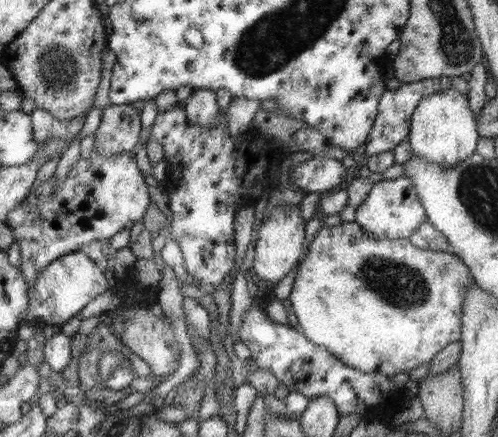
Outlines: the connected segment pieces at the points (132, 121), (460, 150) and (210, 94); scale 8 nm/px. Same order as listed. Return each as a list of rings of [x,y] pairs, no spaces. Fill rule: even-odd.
[[[131,103],[108,105],[95,132],[94,149],[103,155],[133,152],[140,140],[140,113]]]
[[[454,87],[426,96],[418,103],[409,130],[410,146],[414,154],[434,164],[440,164],[446,170],[472,156],[476,152],[480,137],[476,128],[476,116],[470,108],[468,97]]]
[[[194,89],[183,107],[186,116],[200,127],[214,127],[216,115],[220,113],[216,91],[212,89]]]

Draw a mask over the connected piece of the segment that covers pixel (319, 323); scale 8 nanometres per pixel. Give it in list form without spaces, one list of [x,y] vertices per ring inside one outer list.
[[[342,221],[333,228],[322,226],[321,230],[314,236],[314,240],[307,249],[306,256],[302,258],[298,272],[294,279],[294,288],[290,294],[290,302],[292,310],[298,319],[298,324],[302,327],[304,336],[310,342],[325,348],[333,356],[336,356],[345,365],[349,365],[359,372],[370,374],[382,374],[387,378],[392,378],[398,373],[409,373],[412,369],[424,364],[430,363],[435,359],[442,350],[460,340],[462,334],[462,306],[465,300],[465,292],[467,288],[471,288],[471,284],[475,284],[474,278],[466,264],[452,253],[444,253],[439,251],[430,251],[429,249],[417,248],[417,246],[408,239],[377,239],[372,233],[366,232],[356,222],[348,223]]]

